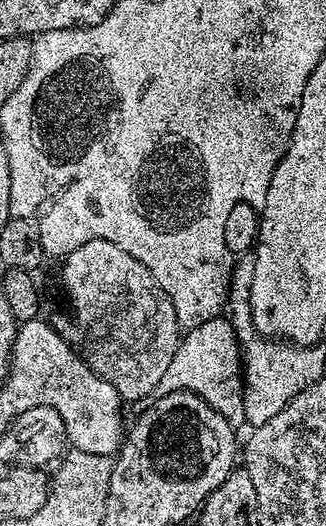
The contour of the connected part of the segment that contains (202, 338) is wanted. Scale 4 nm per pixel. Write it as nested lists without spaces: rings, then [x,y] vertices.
[[[225,316],[207,318],[182,333],[175,356],[171,356],[171,364],[167,372],[163,372],[159,390],[161,394],[170,394],[176,390],[195,392],[211,408],[218,410],[235,428],[245,422],[243,412],[243,346],[239,334],[233,331],[231,323]]]

